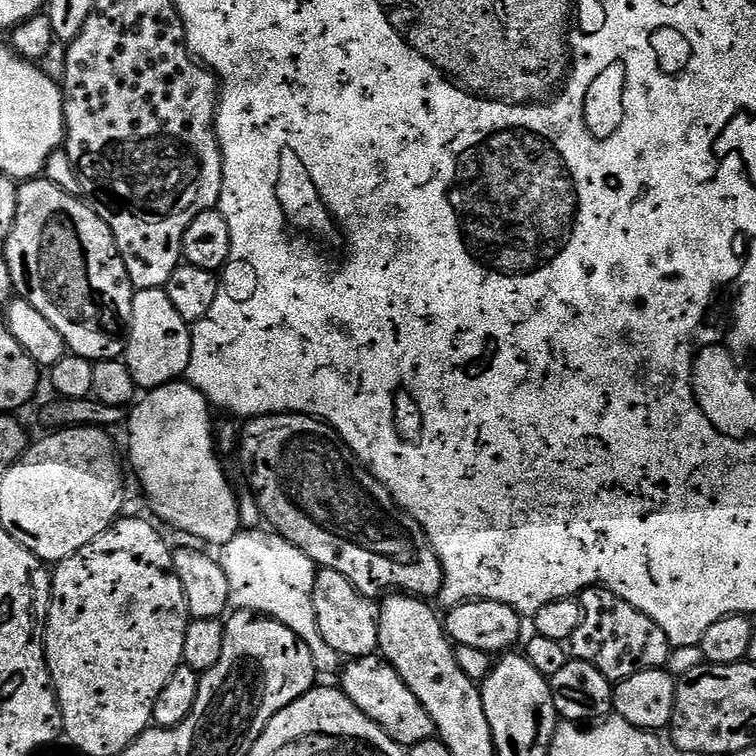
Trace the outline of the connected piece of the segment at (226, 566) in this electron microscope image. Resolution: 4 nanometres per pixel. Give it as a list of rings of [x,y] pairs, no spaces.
[[[271,530],[263,531],[241,531],[232,541],[219,549],[218,559],[222,570],[226,570],[226,582],[230,582],[229,605],[241,612],[258,612],[262,616],[282,622],[282,626],[294,630],[296,637],[306,642],[314,658],[317,673],[339,673],[342,658],[325,642],[316,625],[312,595],[318,565],[308,556],[284,556],[285,549],[280,537]]]

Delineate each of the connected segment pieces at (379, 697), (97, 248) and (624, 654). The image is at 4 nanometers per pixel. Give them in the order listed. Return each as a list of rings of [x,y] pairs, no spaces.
[[[376,654],[349,659],[343,665],[338,679],[340,679],[338,687],[346,694],[346,698],[350,698],[350,702],[354,702],[354,706],[358,706],[358,710],[362,710],[362,714],[366,714],[375,724],[380,724],[384,733],[395,744],[411,746],[421,744],[424,740],[433,739],[436,727],[430,714],[426,714],[426,706],[422,706],[422,702],[418,702],[418,698],[414,698],[410,686],[406,686],[406,682],[402,682],[400,675],[389,666],[387,660]]]
[[[37,178],[35,180],[23,181],[16,189],[16,217],[12,223],[12,229],[8,235],[8,240],[3,244],[2,251],[6,254],[6,262],[10,270],[12,287],[15,295],[22,300],[28,300],[58,334],[62,334],[64,347],[73,356],[81,356],[93,362],[97,360],[119,360],[126,351],[128,342],[128,323],[132,317],[132,298],[134,289],[130,282],[130,274],[126,274],[126,266],[120,257],[118,246],[112,237],[110,226],[98,218],[98,214],[83,199],[70,195],[69,192],[63,192],[58,186],[54,186],[47,178]]]
[[[599,586],[587,588],[580,593],[578,599],[582,618],[578,622],[578,630],[574,630],[570,641],[571,659],[588,662],[590,666],[594,666],[594,670],[598,670],[607,680],[613,682],[630,678],[642,670],[658,670],[669,667],[668,659],[674,655],[674,649],[672,643],[666,638],[666,634],[662,634],[662,626],[658,626],[658,622],[654,622],[654,618],[642,614],[642,610],[630,606],[630,602],[618,598],[609,588]]]

